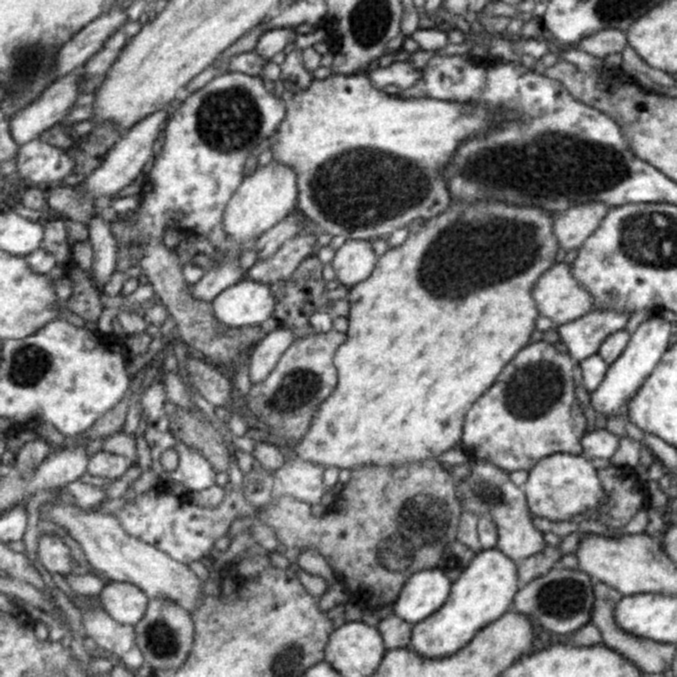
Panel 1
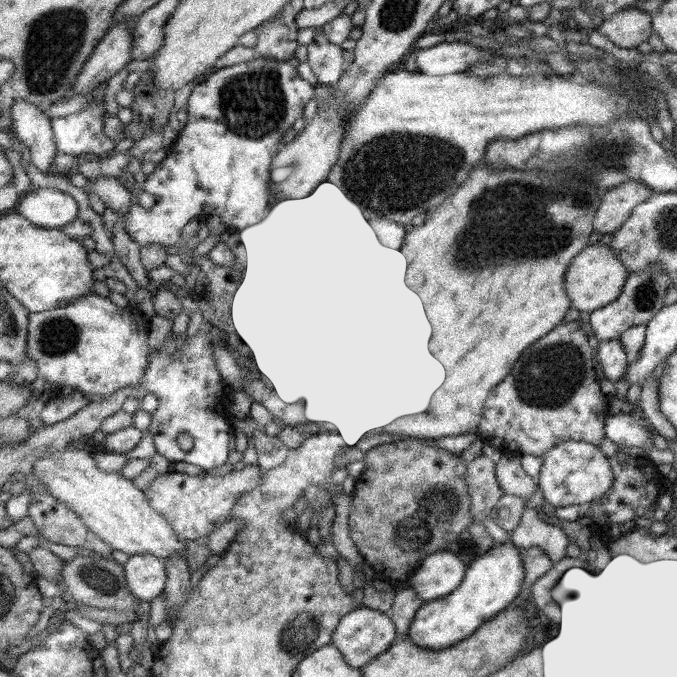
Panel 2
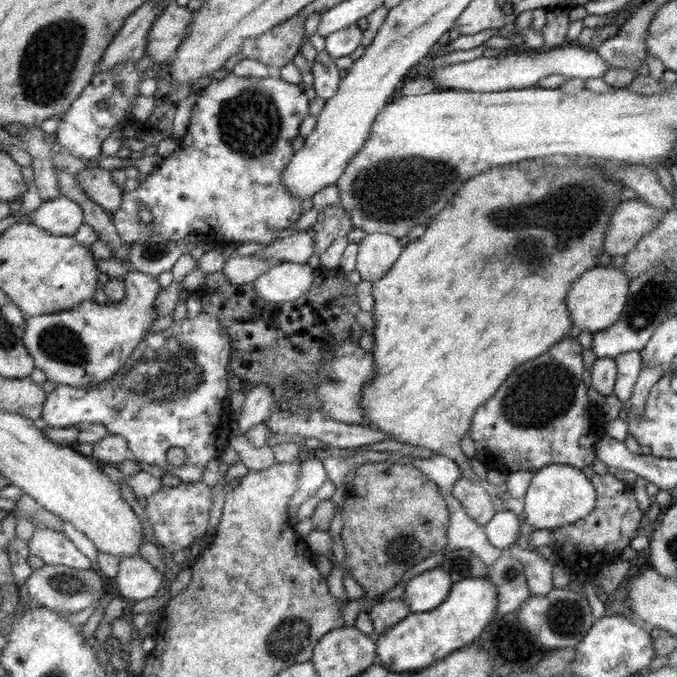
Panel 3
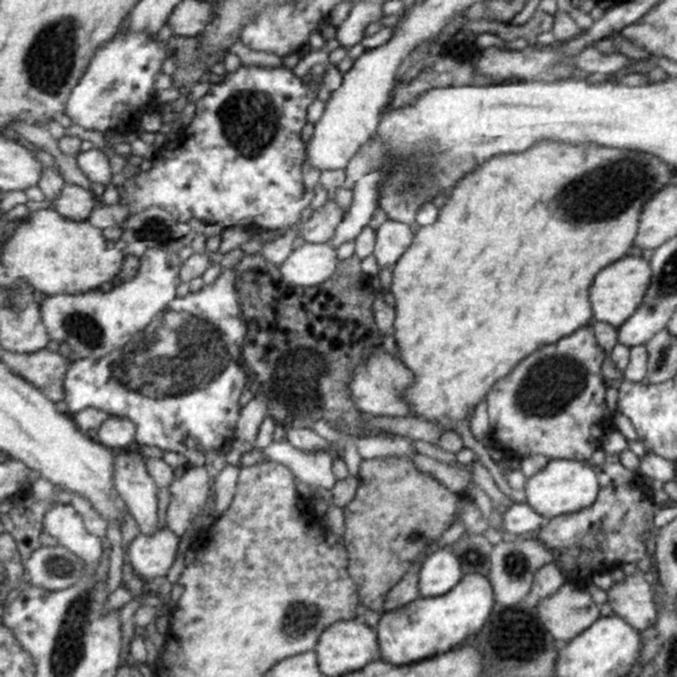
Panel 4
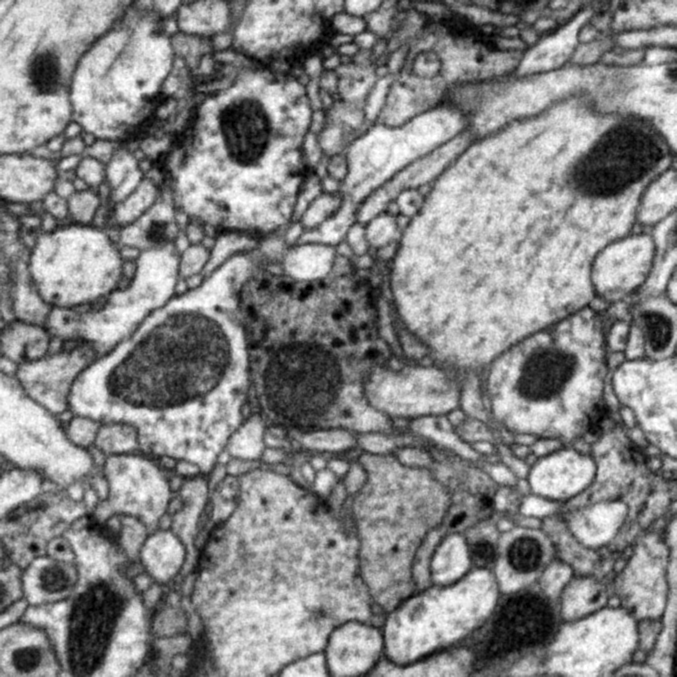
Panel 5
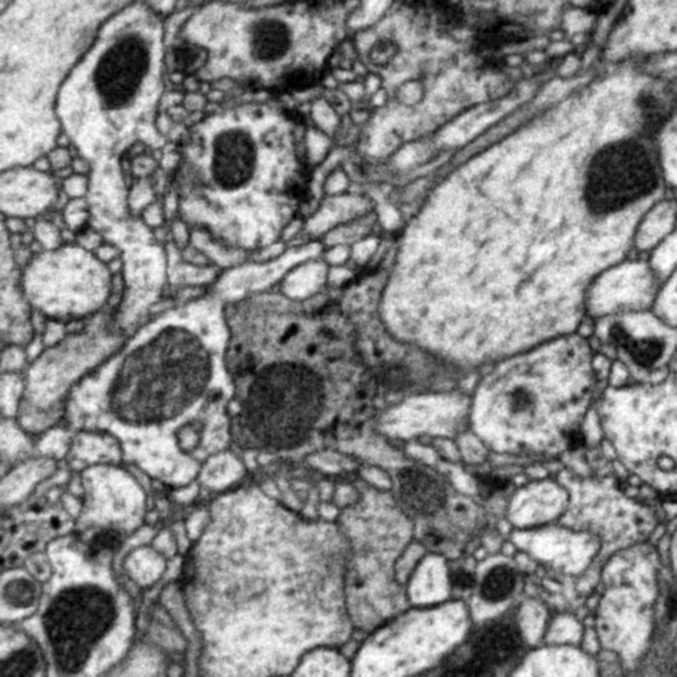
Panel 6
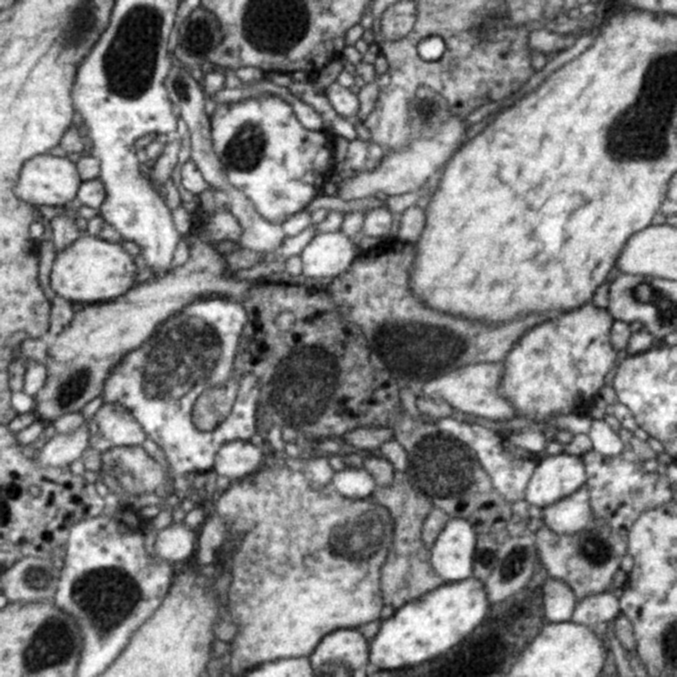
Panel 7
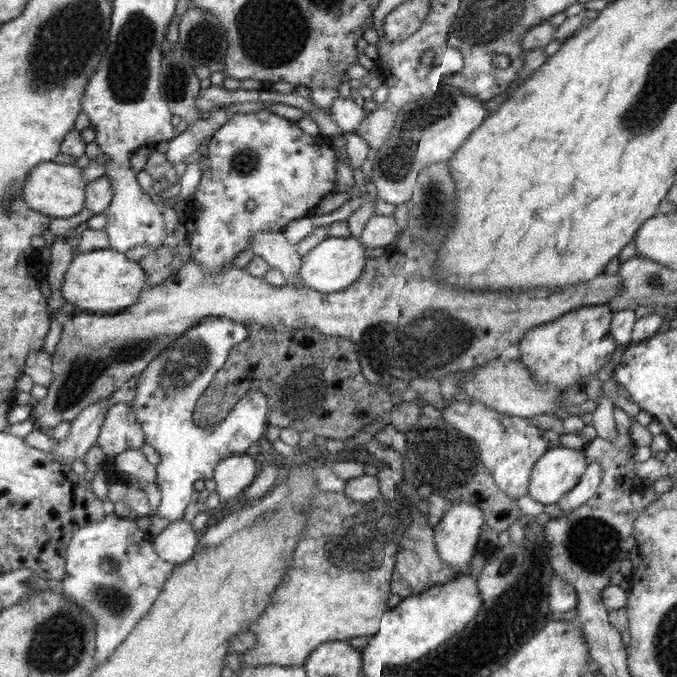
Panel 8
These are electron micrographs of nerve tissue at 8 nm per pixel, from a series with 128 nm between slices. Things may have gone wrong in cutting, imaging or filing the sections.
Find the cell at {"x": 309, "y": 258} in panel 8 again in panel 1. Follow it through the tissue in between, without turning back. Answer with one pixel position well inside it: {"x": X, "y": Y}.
{"x": 249, "y": 303}

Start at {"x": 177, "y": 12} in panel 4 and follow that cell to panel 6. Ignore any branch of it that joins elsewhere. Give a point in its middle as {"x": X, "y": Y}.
{"x": 275, "y": 48}

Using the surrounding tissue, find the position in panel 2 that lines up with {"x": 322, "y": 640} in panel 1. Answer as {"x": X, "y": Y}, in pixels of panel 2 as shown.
{"x": 333, "y": 621}

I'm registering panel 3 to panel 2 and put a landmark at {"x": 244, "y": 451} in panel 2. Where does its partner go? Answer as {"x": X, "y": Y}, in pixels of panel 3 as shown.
{"x": 232, "y": 463}

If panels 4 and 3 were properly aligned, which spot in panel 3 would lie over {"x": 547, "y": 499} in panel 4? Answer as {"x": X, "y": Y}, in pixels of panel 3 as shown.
{"x": 538, "y": 507}

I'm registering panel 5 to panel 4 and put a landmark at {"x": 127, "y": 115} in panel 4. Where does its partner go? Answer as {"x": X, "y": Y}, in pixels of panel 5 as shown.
{"x": 124, "y": 120}

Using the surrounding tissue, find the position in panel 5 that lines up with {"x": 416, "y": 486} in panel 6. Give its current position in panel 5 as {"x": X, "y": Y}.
{"x": 437, "y": 462}

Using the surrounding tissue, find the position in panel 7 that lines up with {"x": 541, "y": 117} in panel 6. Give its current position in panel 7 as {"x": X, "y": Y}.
{"x": 552, "y": 90}

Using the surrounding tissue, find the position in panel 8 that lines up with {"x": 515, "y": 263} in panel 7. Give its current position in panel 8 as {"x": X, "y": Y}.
{"x": 516, "y": 254}

